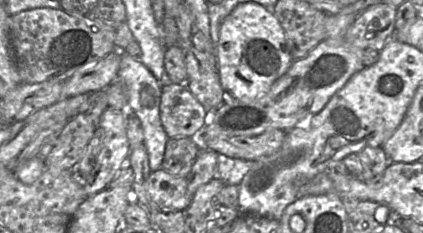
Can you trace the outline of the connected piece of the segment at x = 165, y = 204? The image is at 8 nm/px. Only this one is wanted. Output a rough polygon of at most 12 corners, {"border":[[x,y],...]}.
{"border":[[150,172],[147,190],[163,210],[185,211],[185,177]]}

